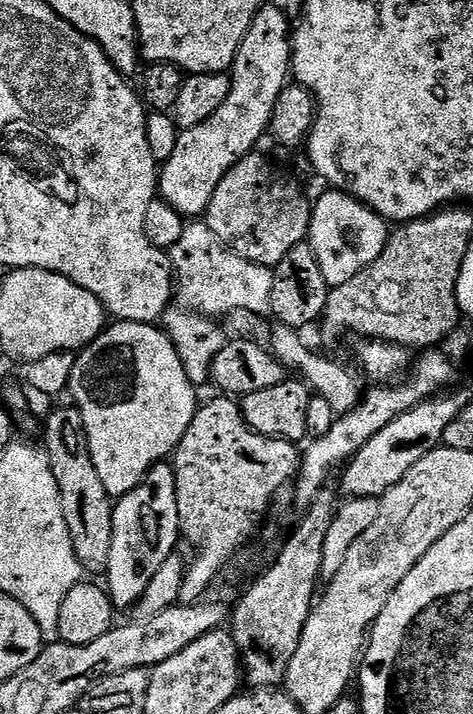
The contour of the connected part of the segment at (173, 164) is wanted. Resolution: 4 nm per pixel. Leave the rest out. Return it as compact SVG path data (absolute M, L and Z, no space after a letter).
M276 2L265 3L254 14L254 22L250 22L250 30L246 30L246 38L242 38L242 46L238 46L236 60L230 69L231 88L224 104L210 118L206 118L204 124L181 131L177 135L172 156L163 161L159 169L158 192L185 218L200 218L207 213L210 198L214 198L214 190L218 190L218 182L222 182L228 171L242 157L249 156L257 147L256 143L266 136L272 123L278 94L282 94L282 90L290 82L293 39L294 24L284 9Z

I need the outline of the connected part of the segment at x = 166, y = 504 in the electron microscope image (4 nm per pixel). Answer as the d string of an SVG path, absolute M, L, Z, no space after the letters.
M168 462L154 465L137 488L115 501L112 517L114 542L111 546L111 560L106 569L106 591L117 609L132 610L142 594L146 594L146 586L150 586L154 574L162 570L162 562L174 555L177 551L176 543L181 543L182 540L173 465Z

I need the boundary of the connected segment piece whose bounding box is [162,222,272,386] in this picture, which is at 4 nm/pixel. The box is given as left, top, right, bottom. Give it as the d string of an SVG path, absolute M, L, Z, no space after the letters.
M192 222L185 227L182 239L170 249L170 259L178 291L164 312L162 327L174 342L178 358L182 358L186 378L194 385L203 386L209 383L214 358L226 343L223 330L204 316L253 312L267 317L272 311L272 269L242 258L223 244L204 222Z

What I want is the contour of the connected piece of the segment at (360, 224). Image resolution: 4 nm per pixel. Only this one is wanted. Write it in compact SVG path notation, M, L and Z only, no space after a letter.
M324 190L320 197L315 197L312 206L312 221L308 231L307 243L312 245L314 254L318 254L318 264L322 266L322 278L326 278L329 289L342 286L342 282L350 282L354 274L358 274L370 262L374 262L382 254L390 235L389 225L367 204L356 200L343 190Z

